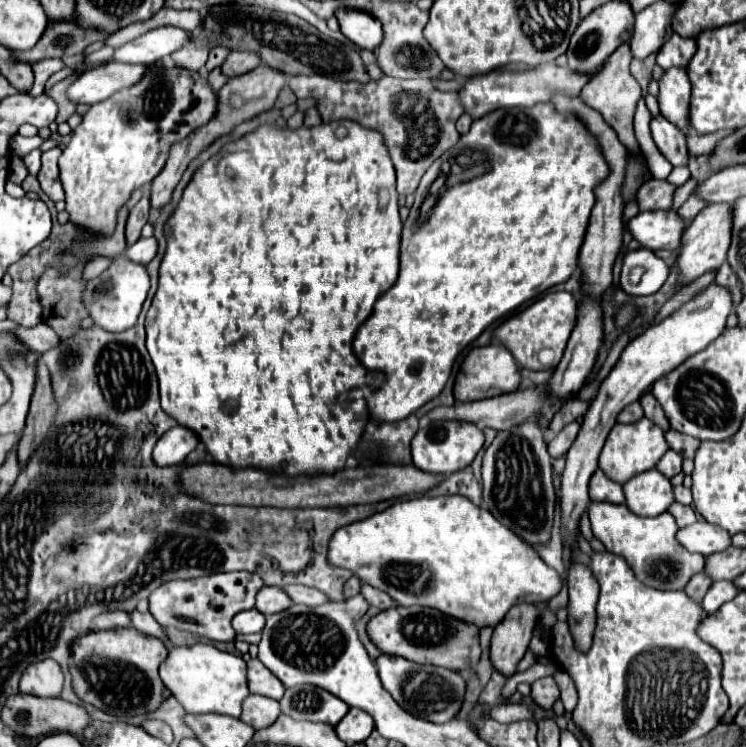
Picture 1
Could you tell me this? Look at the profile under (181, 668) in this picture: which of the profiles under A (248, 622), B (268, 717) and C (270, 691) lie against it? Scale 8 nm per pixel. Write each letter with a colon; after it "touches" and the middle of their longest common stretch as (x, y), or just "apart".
A: apart
B: touches (242, 704)
C: touches (247, 679)

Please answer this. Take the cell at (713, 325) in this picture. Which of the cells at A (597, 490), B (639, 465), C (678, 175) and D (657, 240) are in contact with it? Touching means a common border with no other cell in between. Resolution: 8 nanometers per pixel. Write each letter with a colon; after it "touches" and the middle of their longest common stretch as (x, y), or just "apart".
A: touches (588, 484)
B: touches (603, 444)
C: apart
D: apart

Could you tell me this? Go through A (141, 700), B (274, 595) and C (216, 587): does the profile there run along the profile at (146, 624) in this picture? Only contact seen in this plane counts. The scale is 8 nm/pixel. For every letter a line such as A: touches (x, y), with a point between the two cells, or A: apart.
A: touches (150, 635)
B: apart
C: touches (156, 620)

